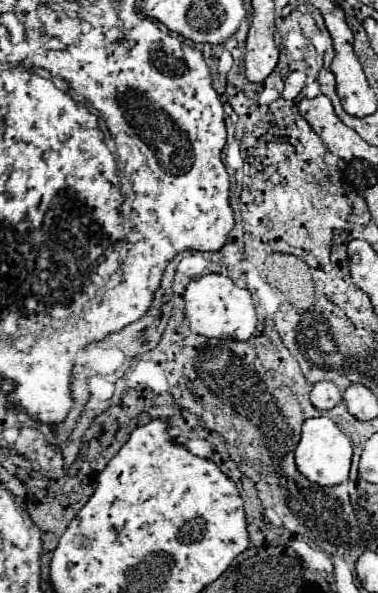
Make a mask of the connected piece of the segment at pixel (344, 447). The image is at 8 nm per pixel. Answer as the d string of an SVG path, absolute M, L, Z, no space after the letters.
M308 418L302 424L302 436L296 446L296 466L310 480L320 486L336 486L348 480L348 470L352 462L352 442L350 438L328 418Z

